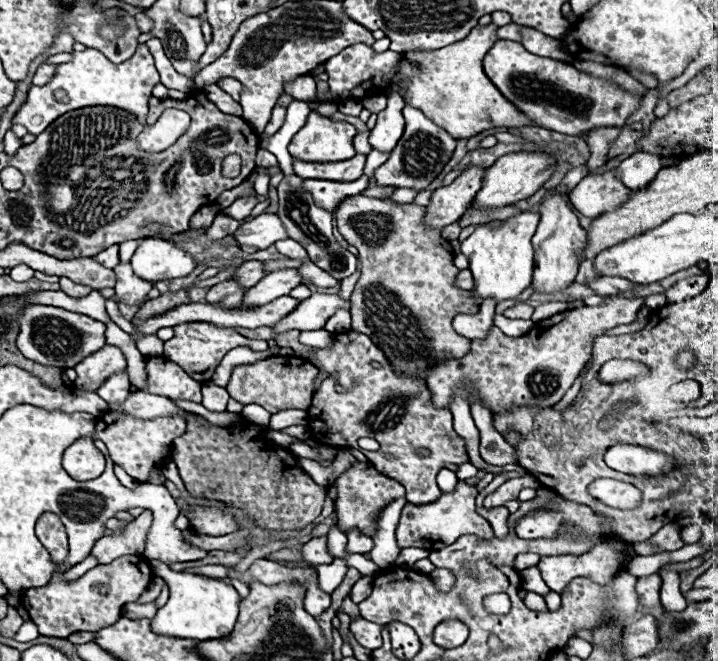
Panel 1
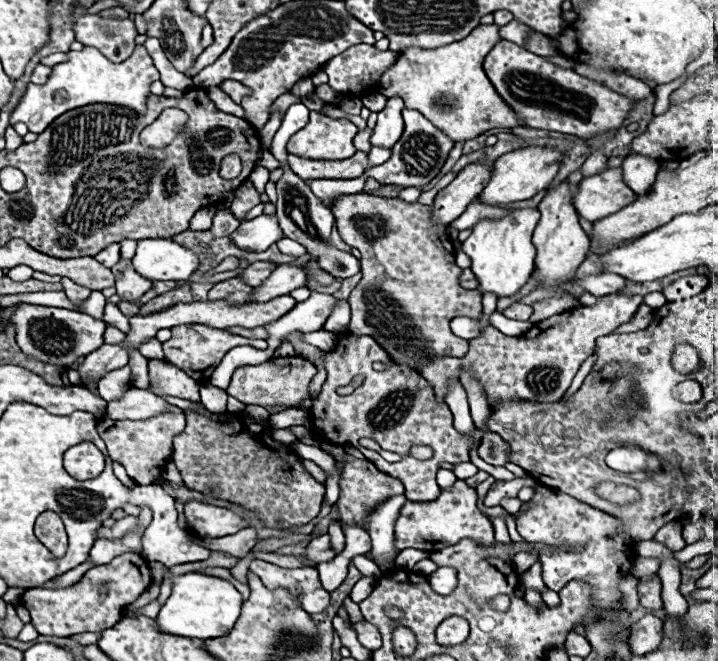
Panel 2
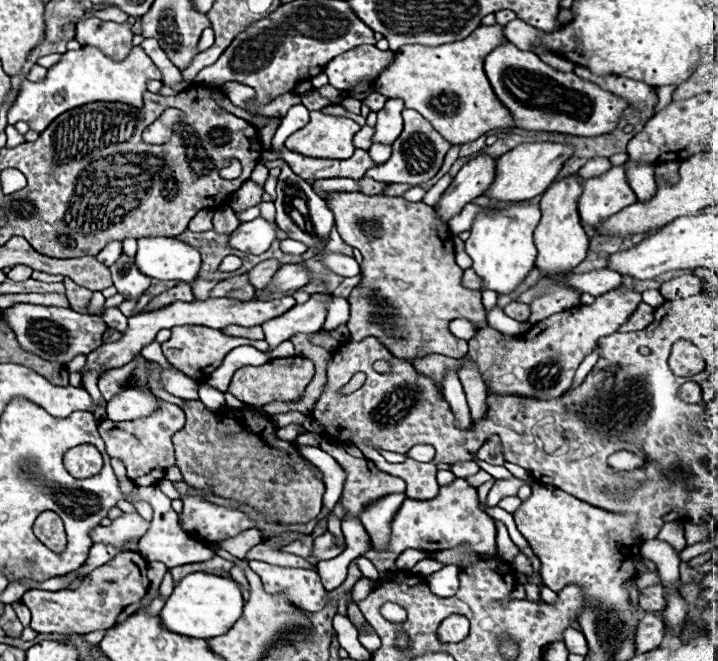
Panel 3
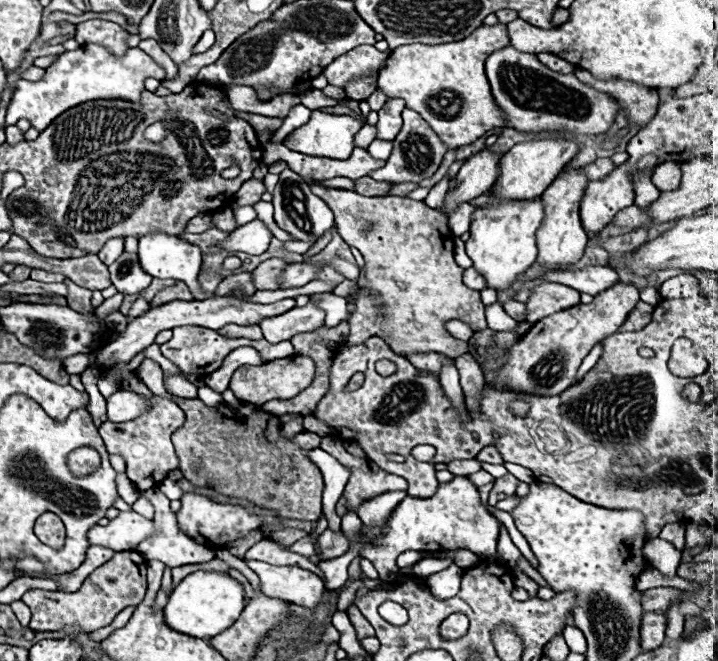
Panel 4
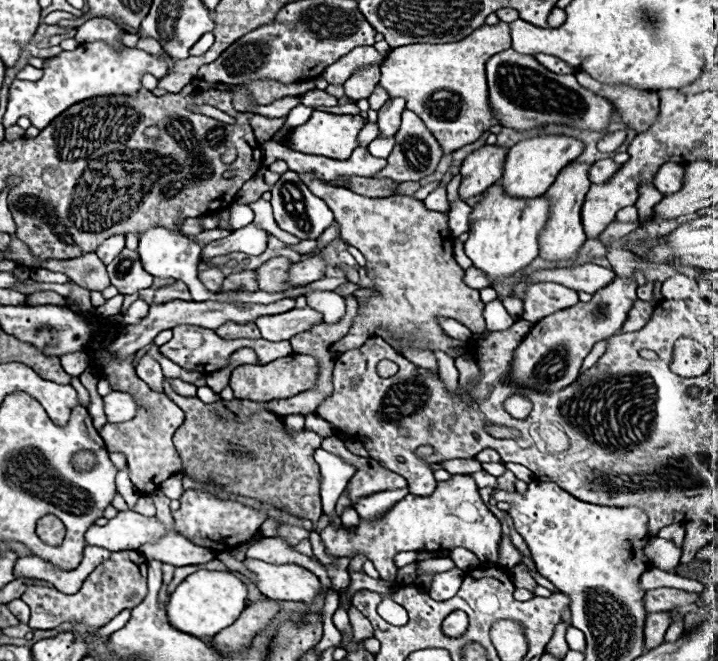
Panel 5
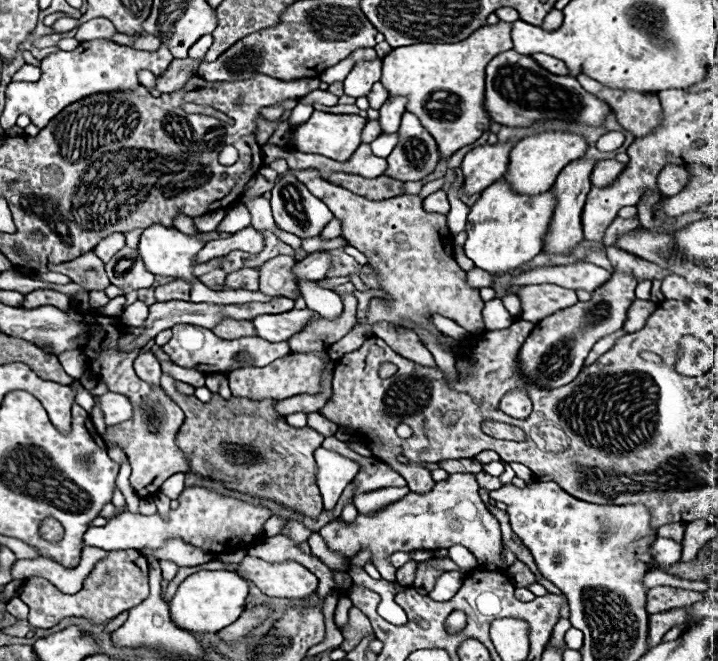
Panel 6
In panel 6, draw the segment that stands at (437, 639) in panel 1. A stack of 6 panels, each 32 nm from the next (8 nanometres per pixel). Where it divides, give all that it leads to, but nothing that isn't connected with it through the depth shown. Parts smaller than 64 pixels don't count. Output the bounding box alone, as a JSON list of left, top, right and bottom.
[444,610,466,634]

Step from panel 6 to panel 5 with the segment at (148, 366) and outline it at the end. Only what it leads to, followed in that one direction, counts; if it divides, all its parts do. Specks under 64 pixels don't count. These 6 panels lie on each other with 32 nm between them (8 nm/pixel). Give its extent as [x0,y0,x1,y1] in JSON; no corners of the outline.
[136,356,164,392]

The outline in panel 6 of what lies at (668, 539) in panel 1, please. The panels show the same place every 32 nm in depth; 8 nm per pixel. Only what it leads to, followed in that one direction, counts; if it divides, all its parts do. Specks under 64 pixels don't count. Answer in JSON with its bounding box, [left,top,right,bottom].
[658,522,686,542]

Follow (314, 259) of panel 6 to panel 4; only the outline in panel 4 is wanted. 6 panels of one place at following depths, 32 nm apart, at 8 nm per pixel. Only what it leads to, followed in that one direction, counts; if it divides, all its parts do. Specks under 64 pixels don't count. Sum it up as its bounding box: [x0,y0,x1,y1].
[280,262,316,290]

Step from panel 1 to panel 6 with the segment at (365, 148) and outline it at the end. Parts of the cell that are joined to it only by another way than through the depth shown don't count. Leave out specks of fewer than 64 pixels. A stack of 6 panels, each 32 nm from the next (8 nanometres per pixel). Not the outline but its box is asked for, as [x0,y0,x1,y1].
[360,120,382,144]

